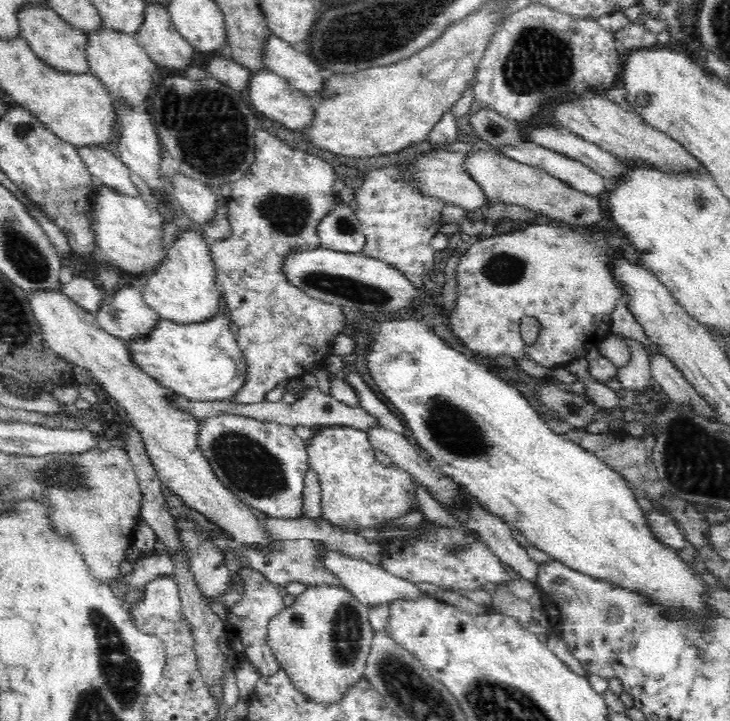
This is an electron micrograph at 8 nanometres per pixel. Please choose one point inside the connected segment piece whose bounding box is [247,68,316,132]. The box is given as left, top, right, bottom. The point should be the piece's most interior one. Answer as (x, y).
(274, 97)

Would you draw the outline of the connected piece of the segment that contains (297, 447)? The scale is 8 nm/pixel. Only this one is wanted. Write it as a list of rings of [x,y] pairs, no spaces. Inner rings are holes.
[[[233,414],[212,416],[199,424],[198,447],[228,490],[270,517],[296,520],[303,514],[302,490],[309,458],[306,443],[296,435],[295,427]]]

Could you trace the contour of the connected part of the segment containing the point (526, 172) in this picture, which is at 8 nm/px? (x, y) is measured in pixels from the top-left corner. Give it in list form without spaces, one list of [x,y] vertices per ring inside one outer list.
[[[494,148],[469,152],[465,160],[465,169],[480,185],[484,195],[488,197],[489,204],[513,204],[581,227],[594,226],[601,219],[602,208],[597,197],[569,188],[565,182],[541,168],[522,164],[504,153],[494,152]]]

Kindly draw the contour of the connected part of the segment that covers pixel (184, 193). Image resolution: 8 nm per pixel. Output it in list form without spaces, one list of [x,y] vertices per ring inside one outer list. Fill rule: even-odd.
[[[176,172],[170,176],[171,198],[194,222],[211,223],[218,208],[218,195],[200,180]]]

